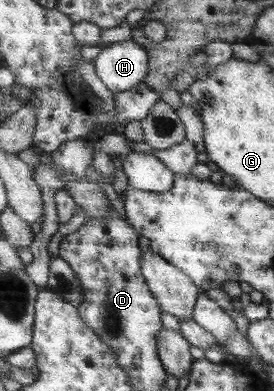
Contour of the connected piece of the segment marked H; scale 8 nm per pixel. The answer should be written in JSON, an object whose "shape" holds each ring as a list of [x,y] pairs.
{"shape":[[[132,38],[105,46],[93,60],[97,74],[114,93],[135,88],[149,73],[148,52]]]}

